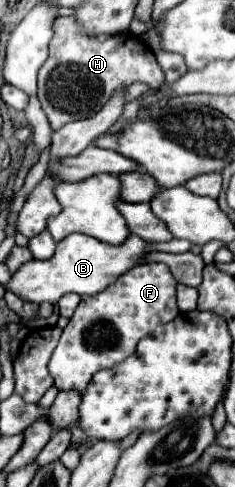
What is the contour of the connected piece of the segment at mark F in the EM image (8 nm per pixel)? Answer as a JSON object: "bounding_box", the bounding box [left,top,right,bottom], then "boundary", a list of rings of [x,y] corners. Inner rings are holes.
{"bounding_box":[49,263,179,393],"boundary":[[[145,263],[123,273],[101,293],[85,297],[63,329],[59,345],[49,361],[55,387],[75,389],[79,393],[85,391],[93,373],[127,359],[135,351],[139,339],[147,337],[157,325],[173,321],[179,315],[175,285],[177,281],[165,263]]]}

